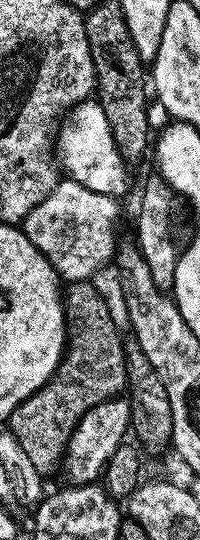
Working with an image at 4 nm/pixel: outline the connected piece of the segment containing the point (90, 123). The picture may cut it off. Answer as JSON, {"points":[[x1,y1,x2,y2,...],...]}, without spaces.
{"points":[[98,100,82,101,62,122,57,133,57,157,61,162,62,172,70,180,81,183,81,187,89,187,89,191,120,195,127,189,129,165,119,153,113,131,109,127,109,119,105,119,105,111]]}

